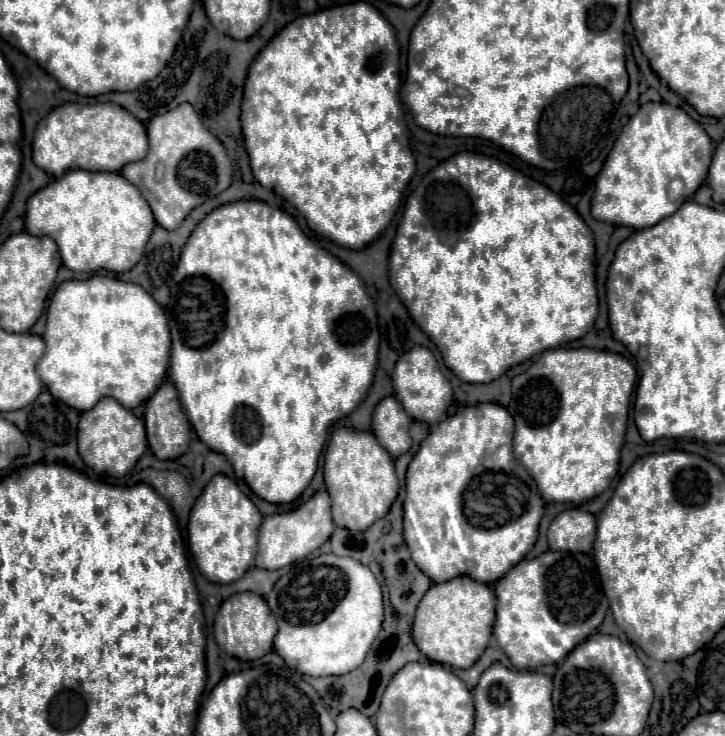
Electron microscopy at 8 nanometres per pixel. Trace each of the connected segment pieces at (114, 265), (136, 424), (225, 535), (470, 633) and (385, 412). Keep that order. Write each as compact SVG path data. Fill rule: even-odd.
M86 169L66 171L60 179L54 179L28 199L26 209L26 231L32 235L52 237L60 249L62 261L72 271L98 271L106 269L112 273L124 273L132 269L148 243L148 237L154 229L154 215L132 183L128 183L120 173L96 173Z
M112 397L100 399L92 411L84 411L78 423L78 453L84 463L96 473L106 473L112 477L124 477L134 463L146 451L146 431L144 421L138 419L130 409L116 403Z
M224 473L214 475L196 499L188 519L188 545L200 573L212 583L232 583L240 579L254 565L260 523L262 515L258 507L240 487Z
M468 575L434 583L418 603L412 637L416 647L430 659L452 669L468 669L476 663L488 645L494 623L496 597L488 585Z
M384 397L372 413L372 433L380 441L380 445L392 455L398 457L406 453L412 445L412 439L408 435L412 419L400 405L396 397Z

